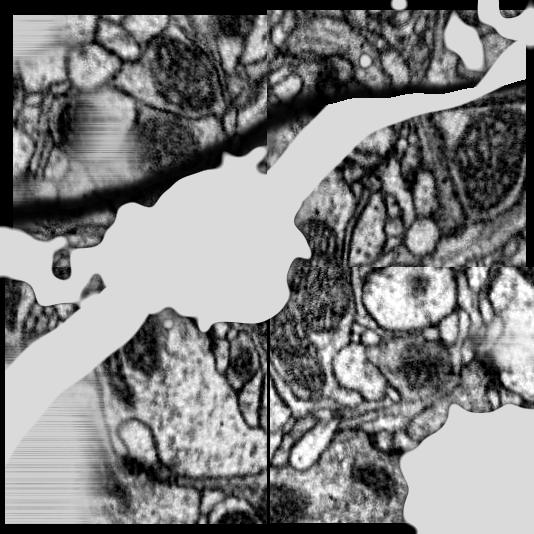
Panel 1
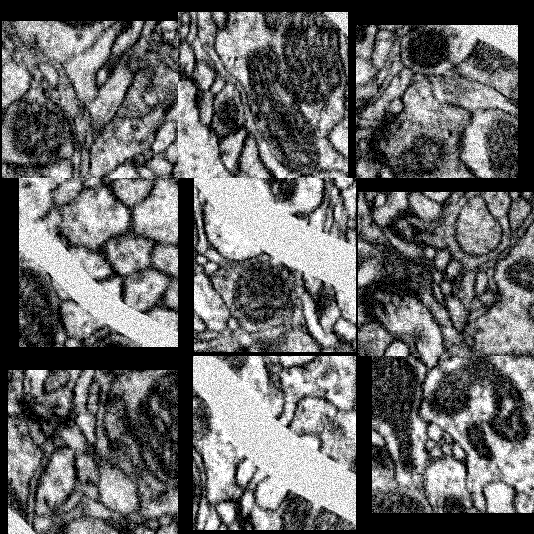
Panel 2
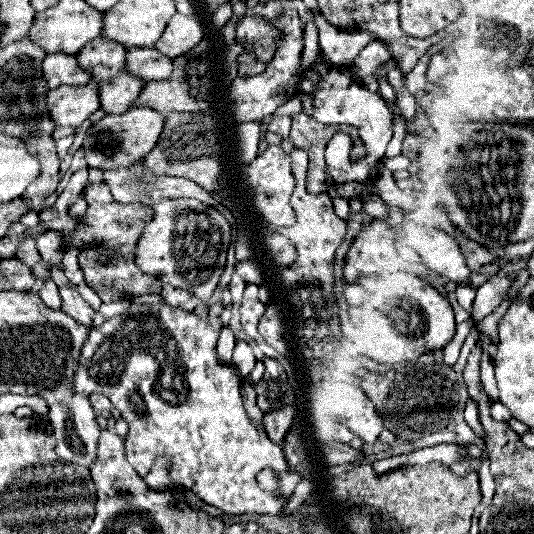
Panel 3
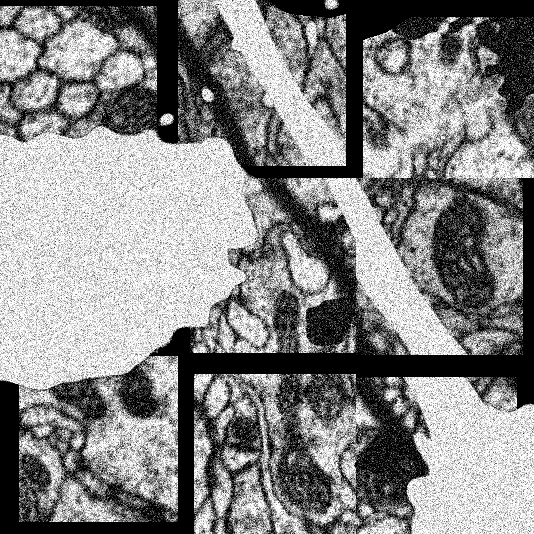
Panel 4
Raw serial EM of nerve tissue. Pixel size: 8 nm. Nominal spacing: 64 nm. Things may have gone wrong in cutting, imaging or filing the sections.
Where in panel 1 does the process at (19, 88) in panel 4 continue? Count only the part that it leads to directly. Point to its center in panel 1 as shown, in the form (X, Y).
(74, 26)

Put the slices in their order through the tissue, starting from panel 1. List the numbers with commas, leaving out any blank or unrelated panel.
1, 2, 3, 4

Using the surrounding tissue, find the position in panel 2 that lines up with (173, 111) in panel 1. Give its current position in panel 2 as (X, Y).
(29, 166)

